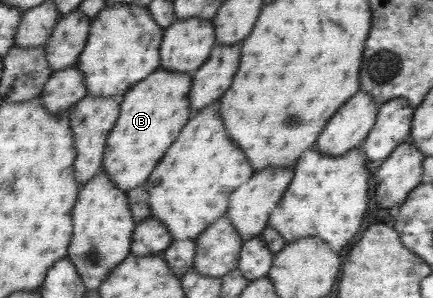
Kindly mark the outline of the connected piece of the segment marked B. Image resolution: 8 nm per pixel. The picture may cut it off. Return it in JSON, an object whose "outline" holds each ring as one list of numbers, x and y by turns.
{"outline":[[158,68,120,98,120,114,107,137,103,156,103,172,108,174,110,182,118,190,127,193,143,186,191,119,193,111,188,96,191,78,186,74,168,73]]}

